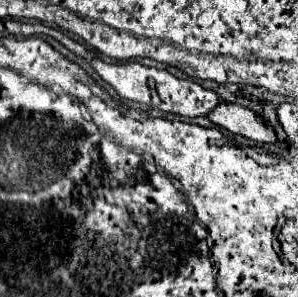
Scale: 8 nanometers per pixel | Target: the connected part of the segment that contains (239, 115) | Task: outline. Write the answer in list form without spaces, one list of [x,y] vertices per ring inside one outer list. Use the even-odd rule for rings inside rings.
[[[221,102],[213,112],[209,112],[209,120],[237,136],[245,136],[255,142],[263,142],[263,144],[277,142],[275,130],[269,126],[269,122],[265,122],[253,110],[243,108],[239,104]]]

